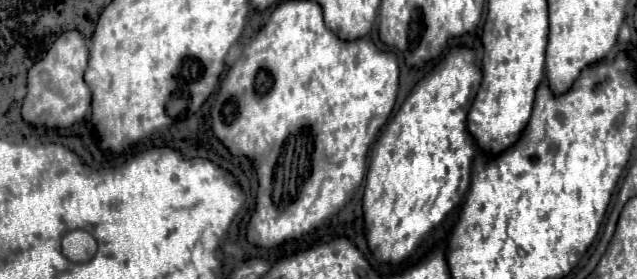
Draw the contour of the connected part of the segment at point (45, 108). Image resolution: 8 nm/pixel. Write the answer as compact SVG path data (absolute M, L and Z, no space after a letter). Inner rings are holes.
M65 31L61 33L47 55L37 61L29 69L27 79L27 97L23 99L23 119L31 125L43 125L43 127L69 127L75 121L81 121L87 117L91 109L91 89L87 87L83 79L83 71L87 67L87 41L79 31Z

